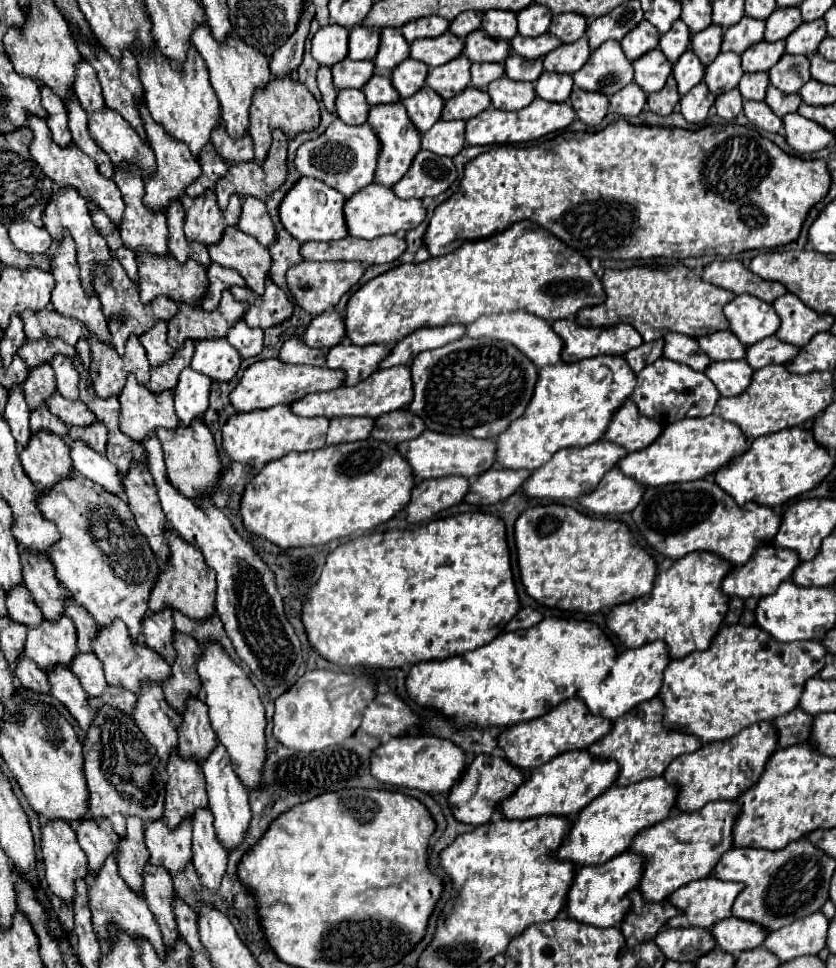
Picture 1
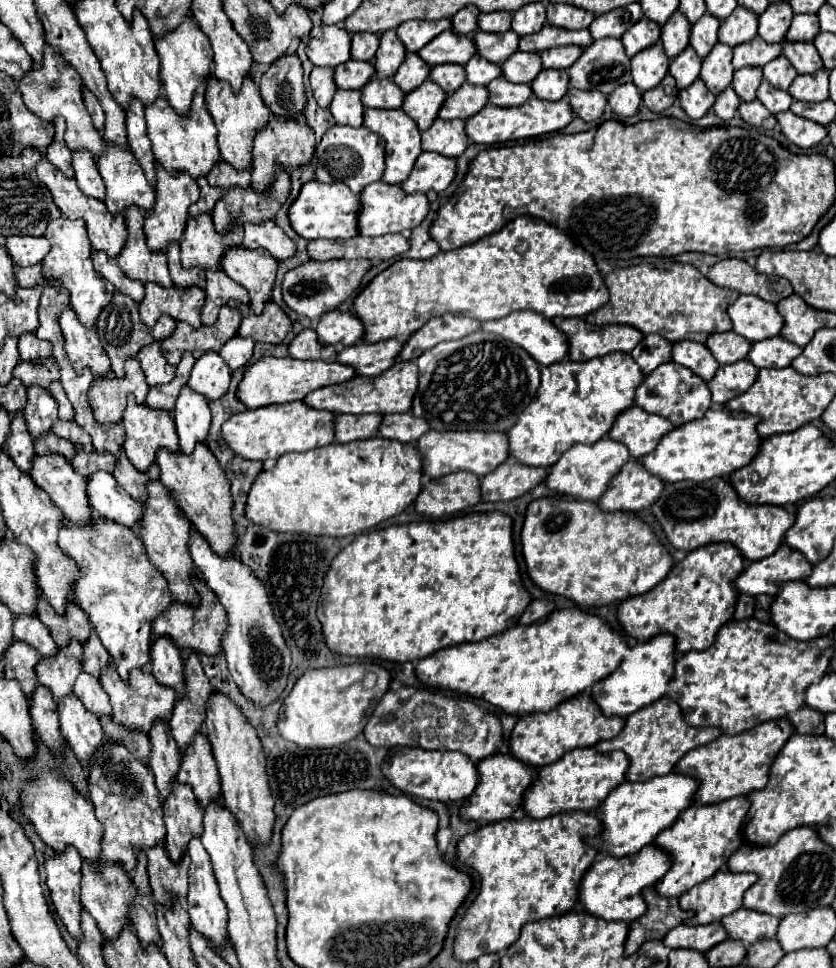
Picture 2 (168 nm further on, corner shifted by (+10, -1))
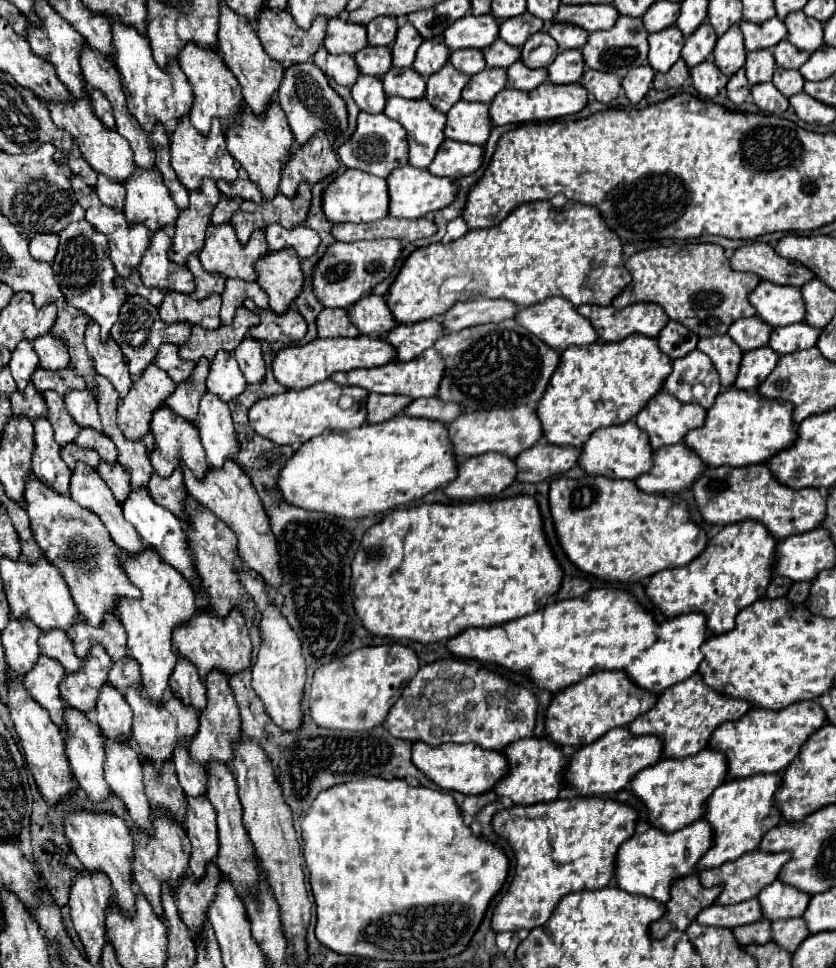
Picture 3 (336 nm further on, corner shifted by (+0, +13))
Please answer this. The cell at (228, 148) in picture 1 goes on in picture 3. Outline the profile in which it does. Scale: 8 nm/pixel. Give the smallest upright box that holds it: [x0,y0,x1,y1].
[217,170,263,204]

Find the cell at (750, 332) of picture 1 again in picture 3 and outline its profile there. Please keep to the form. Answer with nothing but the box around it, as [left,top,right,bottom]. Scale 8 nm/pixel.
[749,280,805,328]

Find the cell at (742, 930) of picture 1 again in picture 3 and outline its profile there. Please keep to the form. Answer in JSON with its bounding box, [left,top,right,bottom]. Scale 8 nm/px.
[757,880,811,922]

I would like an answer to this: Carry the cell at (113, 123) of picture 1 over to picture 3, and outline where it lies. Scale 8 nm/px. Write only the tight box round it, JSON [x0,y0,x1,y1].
[125,170,179,232]

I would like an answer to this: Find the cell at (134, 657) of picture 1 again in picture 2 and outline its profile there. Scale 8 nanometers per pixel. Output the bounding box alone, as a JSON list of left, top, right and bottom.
[99,662,177,730]

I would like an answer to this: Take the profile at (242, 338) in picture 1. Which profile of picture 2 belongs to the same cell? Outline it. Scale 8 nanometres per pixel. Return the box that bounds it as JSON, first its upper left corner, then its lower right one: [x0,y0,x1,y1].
[219,336,253,370]

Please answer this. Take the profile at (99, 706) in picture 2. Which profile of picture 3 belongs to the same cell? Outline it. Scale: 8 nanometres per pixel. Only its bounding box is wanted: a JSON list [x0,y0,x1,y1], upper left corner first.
[95,686,133,742]

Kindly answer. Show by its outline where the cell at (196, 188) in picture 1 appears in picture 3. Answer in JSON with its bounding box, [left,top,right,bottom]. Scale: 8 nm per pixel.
[211,198,241,226]

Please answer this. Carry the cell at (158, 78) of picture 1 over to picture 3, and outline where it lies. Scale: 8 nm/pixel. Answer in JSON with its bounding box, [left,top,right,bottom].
[171,122,237,192]

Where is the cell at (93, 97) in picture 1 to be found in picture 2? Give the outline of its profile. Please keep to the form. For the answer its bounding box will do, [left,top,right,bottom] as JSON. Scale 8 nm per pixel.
[83,88,105,132]

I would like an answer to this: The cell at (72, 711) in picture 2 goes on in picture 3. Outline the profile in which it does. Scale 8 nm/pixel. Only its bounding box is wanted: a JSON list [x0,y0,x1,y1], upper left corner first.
[105,738,153,834]

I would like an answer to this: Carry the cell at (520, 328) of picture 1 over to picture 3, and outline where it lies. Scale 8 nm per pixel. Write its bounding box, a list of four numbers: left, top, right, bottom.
[515,298,597,352]

